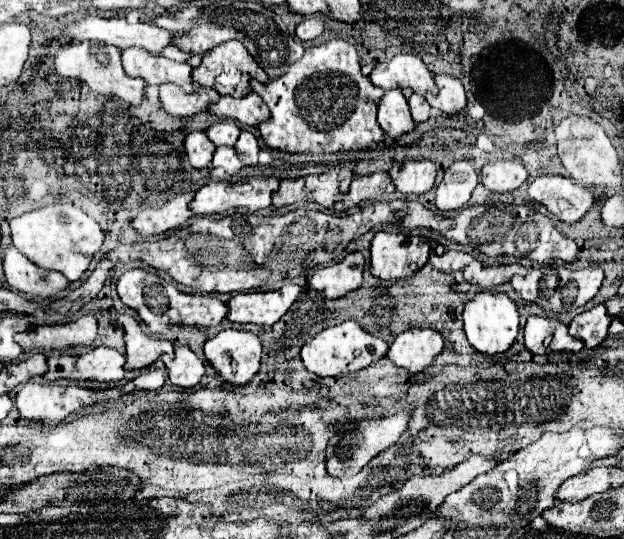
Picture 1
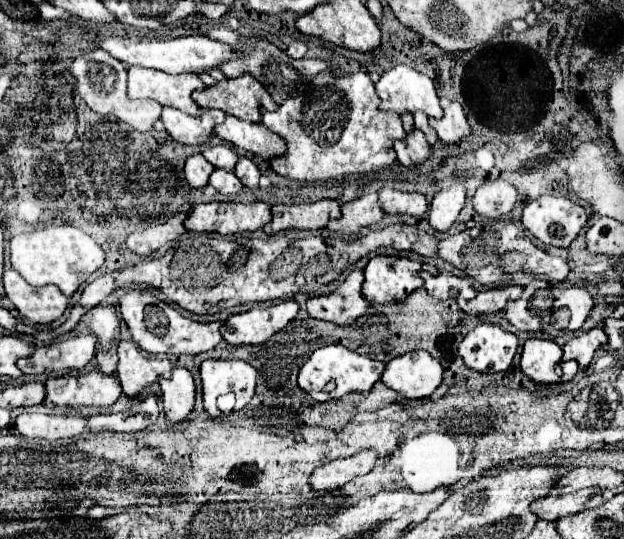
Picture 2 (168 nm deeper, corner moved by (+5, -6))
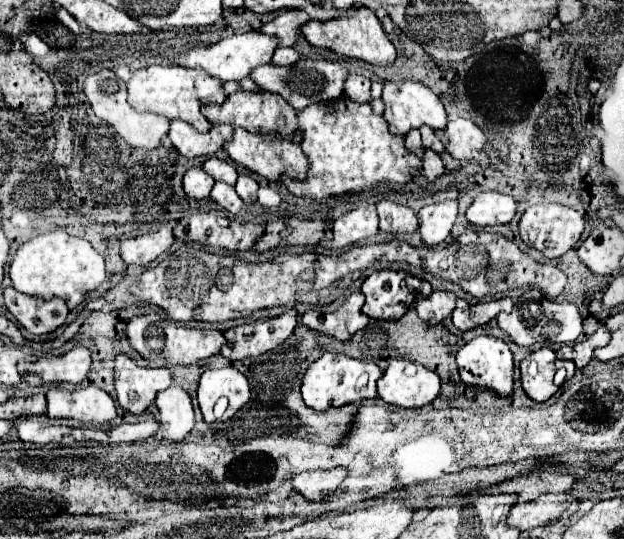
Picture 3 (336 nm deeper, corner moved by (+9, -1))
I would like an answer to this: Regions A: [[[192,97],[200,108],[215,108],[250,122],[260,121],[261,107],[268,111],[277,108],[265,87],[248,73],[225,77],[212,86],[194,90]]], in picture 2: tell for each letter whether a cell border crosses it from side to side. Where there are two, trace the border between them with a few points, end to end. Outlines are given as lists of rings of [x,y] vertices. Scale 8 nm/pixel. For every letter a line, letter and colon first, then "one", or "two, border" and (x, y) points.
A: one

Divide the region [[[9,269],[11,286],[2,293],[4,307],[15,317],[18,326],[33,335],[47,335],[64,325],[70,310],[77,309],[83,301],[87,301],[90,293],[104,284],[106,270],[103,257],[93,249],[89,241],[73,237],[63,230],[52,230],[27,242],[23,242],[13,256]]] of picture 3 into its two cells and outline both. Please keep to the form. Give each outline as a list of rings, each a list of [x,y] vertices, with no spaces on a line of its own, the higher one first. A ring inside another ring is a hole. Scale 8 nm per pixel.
[[[52,230],[23,242],[10,266],[11,286],[18,293],[41,300],[58,297],[65,301],[69,310],[77,309],[83,301],[87,301],[89,294],[106,279],[105,261],[91,243],[63,230]]]
[[[10,286],[3,291],[4,307],[15,317],[18,326],[33,335],[47,335],[64,325],[69,309],[65,301],[55,297],[52,300],[41,300],[18,293]]]

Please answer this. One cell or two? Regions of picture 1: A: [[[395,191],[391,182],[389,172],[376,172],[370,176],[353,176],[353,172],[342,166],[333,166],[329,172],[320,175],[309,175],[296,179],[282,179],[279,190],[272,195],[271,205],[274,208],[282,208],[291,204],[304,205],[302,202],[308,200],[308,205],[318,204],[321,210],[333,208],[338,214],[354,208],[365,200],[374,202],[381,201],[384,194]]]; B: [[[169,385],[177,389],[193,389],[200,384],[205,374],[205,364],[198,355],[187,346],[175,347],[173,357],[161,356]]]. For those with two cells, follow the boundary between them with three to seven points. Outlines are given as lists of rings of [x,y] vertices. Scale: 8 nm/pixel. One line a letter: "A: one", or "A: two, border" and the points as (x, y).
A: two, border (353, 176), (344, 197), (333, 207)
B: one

